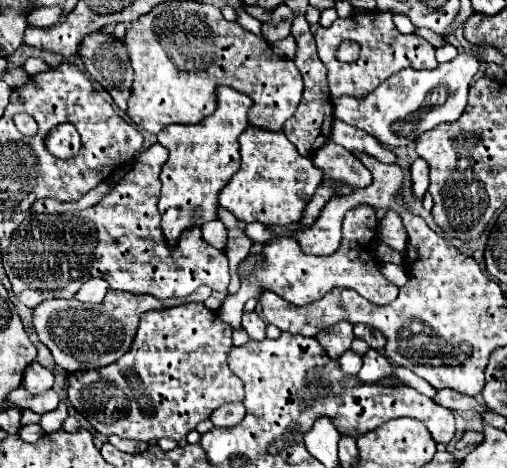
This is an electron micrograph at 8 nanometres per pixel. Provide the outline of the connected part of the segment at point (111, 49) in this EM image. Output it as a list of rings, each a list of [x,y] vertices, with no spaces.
[[[96,31],[80,43],[80,57],[86,71],[112,95],[116,105],[126,111],[132,89],[132,63],[124,41],[106,31]]]

